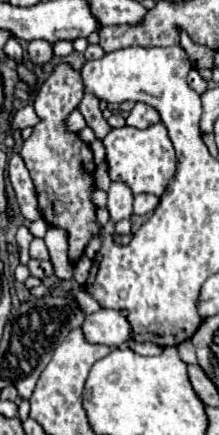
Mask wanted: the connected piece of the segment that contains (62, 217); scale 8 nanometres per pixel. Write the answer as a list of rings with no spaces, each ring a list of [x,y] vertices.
[[[67,62],[55,64],[53,72],[41,84],[33,102],[39,122],[33,126],[31,138],[25,140],[19,152],[35,184],[41,216],[51,226],[63,228],[67,232],[71,264],[79,262],[91,238],[103,236],[103,228],[97,222],[97,206],[91,200],[95,190],[95,160],[91,146],[83,142],[77,132],[67,130],[67,118],[79,106],[83,94],[85,88],[81,72]]]

